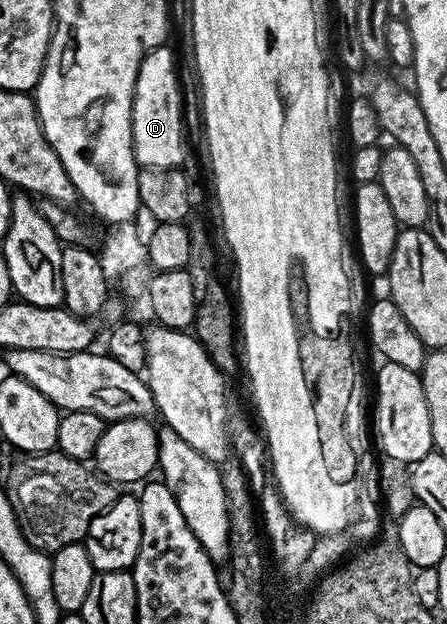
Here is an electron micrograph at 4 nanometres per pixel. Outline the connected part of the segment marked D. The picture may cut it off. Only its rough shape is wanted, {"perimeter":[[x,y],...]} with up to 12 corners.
{"perimeter":[[175,57],[141,63],[131,108],[135,161],[182,166],[183,105]]}

